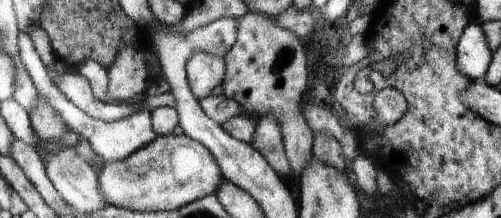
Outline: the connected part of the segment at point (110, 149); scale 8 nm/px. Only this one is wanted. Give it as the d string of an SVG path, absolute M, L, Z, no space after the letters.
M21 30L20 40L21 58L23 58L25 66L27 66L32 75L37 89L40 91L40 96L47 96L47 100L53 104L53 108L65 118L73 130L85 134L85 136L91 140L93 148L95 148L97 153L100 156L103 156L105 160L121 162L121 160L133 156L133 154L139 152L141 148L145 148L145 146L149 146L149 144L153 144L155 140L161 138L161 134L155 130L153 110L143 110L143 112L131 114L131 116L127 116L127 118L123 118L123 120L119 120L119 122L105 122L105 120L93 118L93 116L90 116L87 112L81 110L79 106L76 106L67 96L65 96L61 91L61 88L59 88L59 86L52 80L52 77L48 72L48 67L45 65L43 58L41 58L41 54L39 54L39 50L37 49L37 46L35 46L32 36Z

